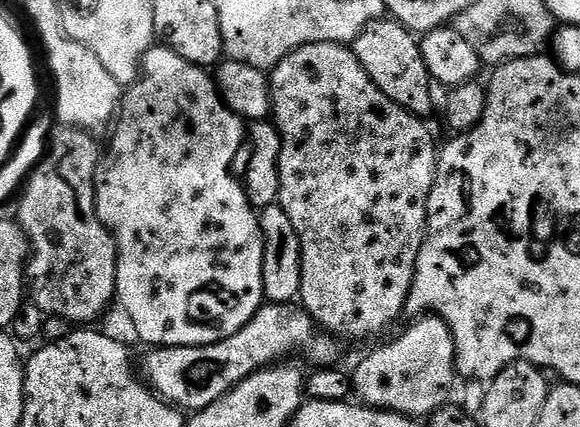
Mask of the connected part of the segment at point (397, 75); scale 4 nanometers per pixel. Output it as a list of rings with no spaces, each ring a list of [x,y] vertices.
[[[391,18],[370,22],[354,41],[354,51],[366,74],[370,74],[374,86],[378,86],[378,90],[382,90],[390,102],[398,102],[398,106],[410,114],[428,118],[432,112],[434,81],[426,70],[426,62],[422,62],[420,40],[405,24]]]

